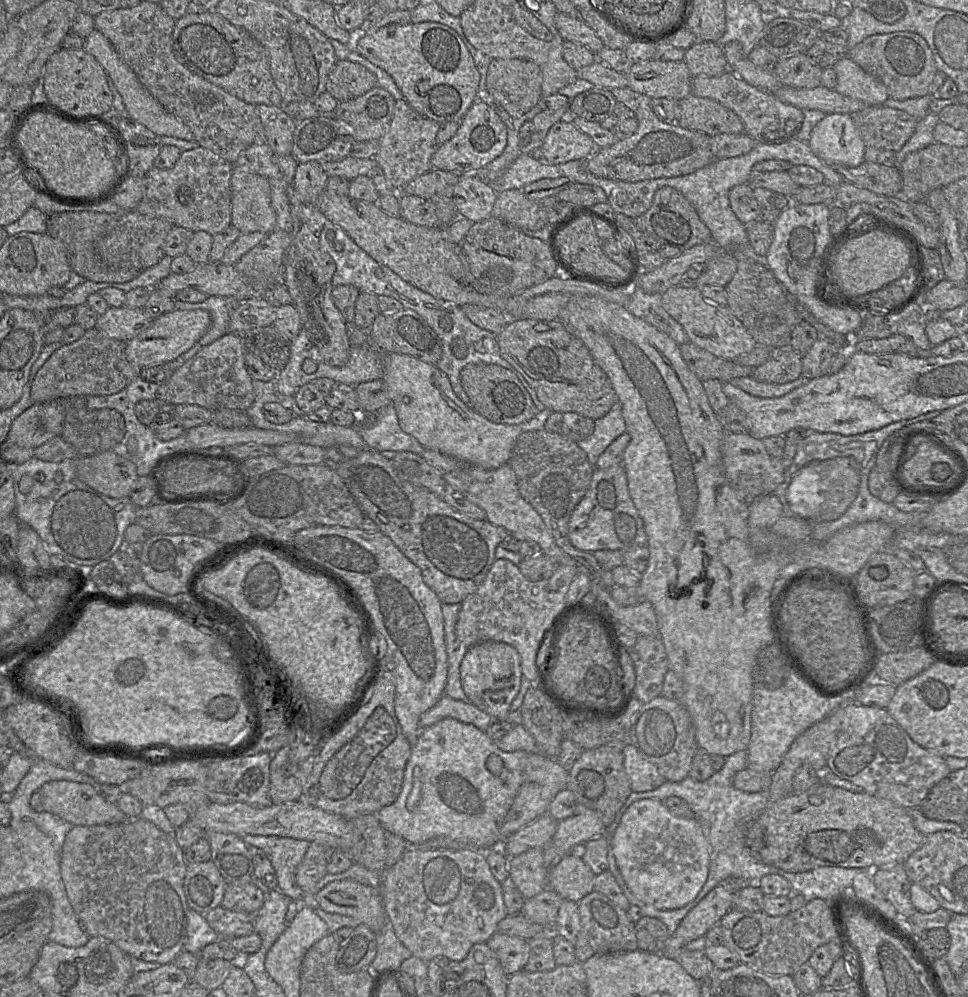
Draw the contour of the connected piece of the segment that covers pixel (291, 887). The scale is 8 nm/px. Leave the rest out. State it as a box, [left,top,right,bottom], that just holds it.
[241,834,310,901]

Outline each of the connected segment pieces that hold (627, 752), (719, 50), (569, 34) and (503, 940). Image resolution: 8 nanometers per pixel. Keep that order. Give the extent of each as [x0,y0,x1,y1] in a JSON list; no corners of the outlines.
[[620,743,666,792],[684,41,729,76],[555,12,604,53],[486,932,529,977]]

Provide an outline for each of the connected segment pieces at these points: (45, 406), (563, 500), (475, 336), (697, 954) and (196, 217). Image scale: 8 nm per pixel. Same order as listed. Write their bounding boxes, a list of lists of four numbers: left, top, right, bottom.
[[7,400,64,448],[508,429,616,592],[301,203,522,408],[675,936,716,981],[136,146,234,236]]

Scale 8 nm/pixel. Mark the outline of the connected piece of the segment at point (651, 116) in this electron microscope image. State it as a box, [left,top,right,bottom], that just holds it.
[587,87,714,182]

